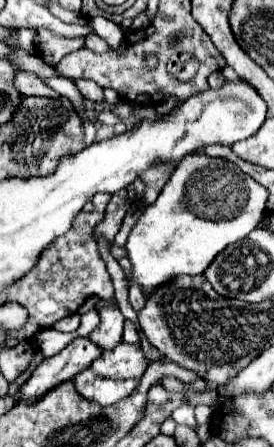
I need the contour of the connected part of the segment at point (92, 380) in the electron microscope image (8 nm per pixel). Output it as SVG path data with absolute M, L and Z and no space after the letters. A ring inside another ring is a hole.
M90 369L78 373L74 379L74 389L84 397L86 401L98 403L98 405L114 405L116 401L128 397L128 393L134 391L138 385L138 379L124 379L124 381L114 381L114 379L104 379Z

